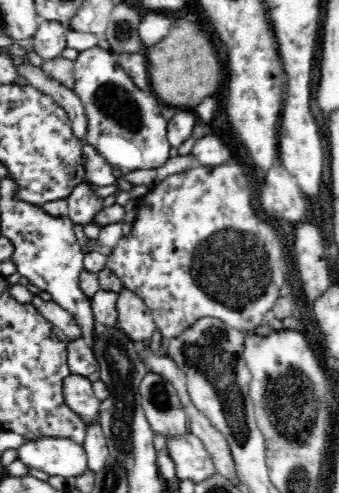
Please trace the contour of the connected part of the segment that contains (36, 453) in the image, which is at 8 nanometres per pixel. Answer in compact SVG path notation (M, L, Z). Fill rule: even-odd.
M36 437L30 438L20 444L15 450L15 454L27 467L37 468L46 472L49 476L82 476L87 465L86 449L83 445L70 440L69 438L58 438L58 437Z

